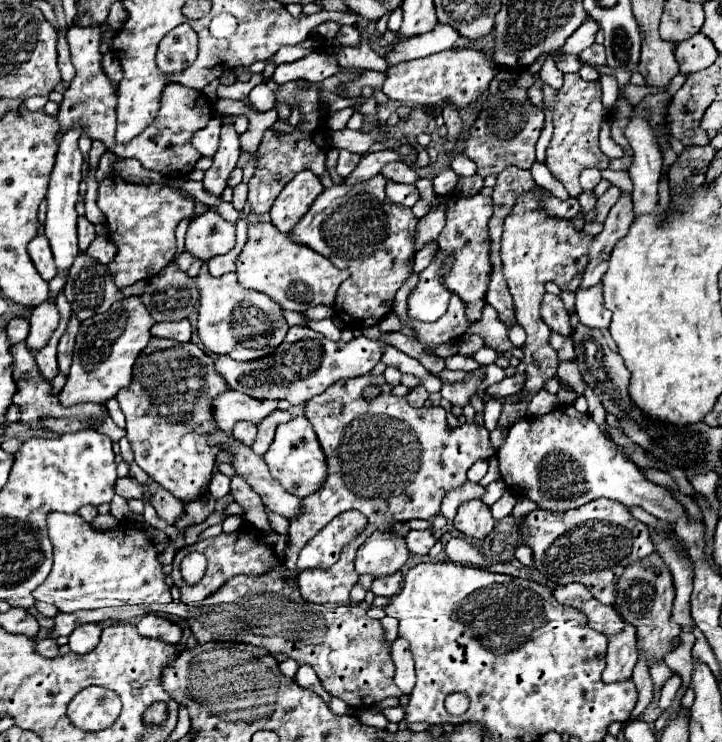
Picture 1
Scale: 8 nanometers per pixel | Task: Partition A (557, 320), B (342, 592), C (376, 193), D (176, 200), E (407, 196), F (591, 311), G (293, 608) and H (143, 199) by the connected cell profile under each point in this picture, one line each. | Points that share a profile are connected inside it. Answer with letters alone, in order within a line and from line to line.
A
B
C
D H
E
F
G

